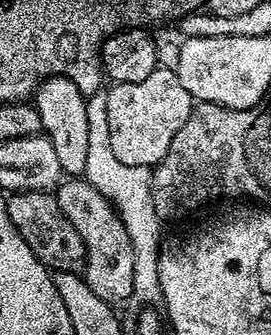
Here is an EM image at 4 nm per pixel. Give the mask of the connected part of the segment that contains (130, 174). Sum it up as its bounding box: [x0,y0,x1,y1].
[84,87,165,304]

